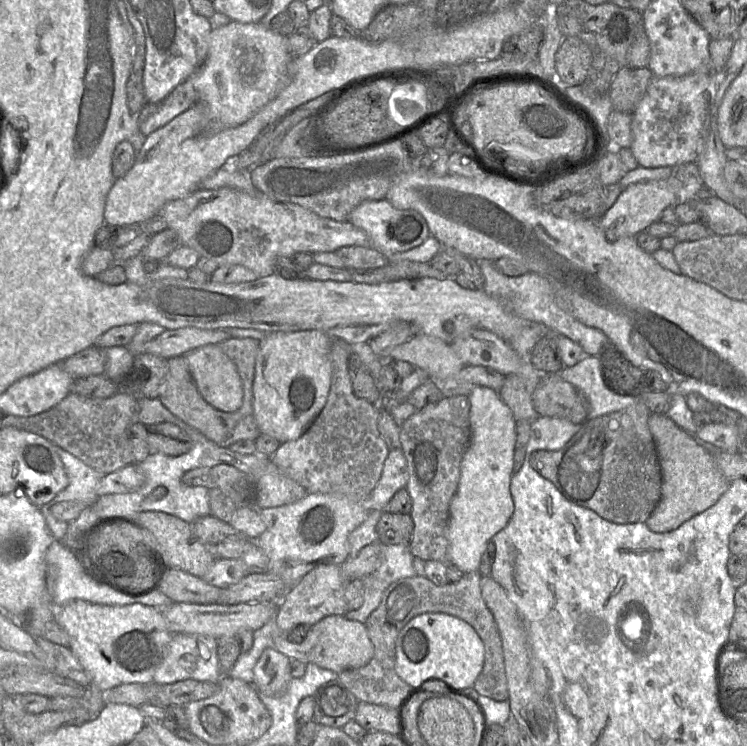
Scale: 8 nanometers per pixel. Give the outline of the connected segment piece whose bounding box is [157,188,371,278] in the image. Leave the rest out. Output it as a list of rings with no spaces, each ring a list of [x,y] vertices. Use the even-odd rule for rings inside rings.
[[[234,188],[197,190],[187,197],[165,204],[157,215],[164,218],[167,227],[174,230],[181,245],[196,250],[221,265],[242,265],[253,271],[257,278],[276,272],[276,264],[281,257],[291,257],[297,252],[332,252],[347,246],[371,246],[368,235],[349,221],[336,221],[292,203],[279,202],[264,195],[255,197]]]

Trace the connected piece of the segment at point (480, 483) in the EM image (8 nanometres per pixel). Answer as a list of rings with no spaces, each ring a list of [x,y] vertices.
[[[476,386],[468,398],[471,440],[461,461],[460,481],[450,503],[447,526],[448,560],[463,573],[479,571],[487,544],[513,516],[510,484],[517,440],[516,420],[499,393],[487,386]]]

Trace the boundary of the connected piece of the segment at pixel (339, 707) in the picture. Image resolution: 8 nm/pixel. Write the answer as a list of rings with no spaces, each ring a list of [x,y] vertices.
[[[339,678],[320,687],[314,698],[313,720],[319,725],[342,729],[355,719],[359,701]]]

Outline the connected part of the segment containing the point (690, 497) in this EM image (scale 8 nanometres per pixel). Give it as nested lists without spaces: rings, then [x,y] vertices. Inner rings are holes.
[[[651,413],[648,425],[659,457],[662,489],[661,498],[645,523],[653,532],[666,533],[713,506],[730,482],[718,469],[712,453],[666,414]]]

